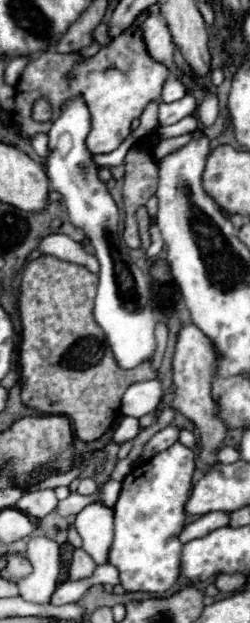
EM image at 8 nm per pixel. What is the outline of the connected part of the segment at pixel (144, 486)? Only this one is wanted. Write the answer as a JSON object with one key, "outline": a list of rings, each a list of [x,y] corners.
{"outline":[[[174,443],[170,449],[134,467],[122,481],[122,491],[114,505],[114,543],[108,553],[108,563],[118,569],[120,585],[126,591],[162,593],[178,579],[182,559],[178,535],[186,521],[182,505],[186,505],[188,489],[192,487],[192,473],[194,453]]]}

